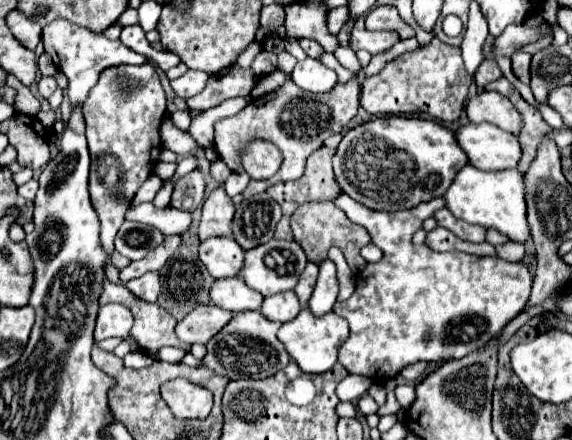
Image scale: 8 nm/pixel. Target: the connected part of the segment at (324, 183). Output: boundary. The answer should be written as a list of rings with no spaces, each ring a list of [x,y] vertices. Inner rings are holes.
[[[319,148],[317,152],[313,152],[307,160],[307,168],[305,168],[305,174],[293,182],[279,182],[275,186],[271,186],[267,190],[267,194],[273,198],[273,200],[279,200],[279,206],[283,210],[283,216],[277,224],[277,230],[275,230],[274,238],[283,240],[293,240],[293,232],[291,232],[291,226],[289,226],[289,218],[291,214],[297,210],[297,206],[305,204],[305,202],[323,202],[323,200],[335,200],[339,194],[341,194],[341,188],[337,188],[337,182],[333,180],[333,166],[331,166],[331,158],[333,158],[333,150],[331,148]]]

